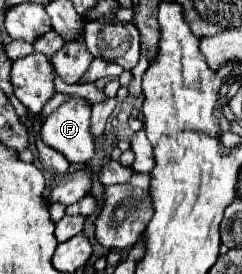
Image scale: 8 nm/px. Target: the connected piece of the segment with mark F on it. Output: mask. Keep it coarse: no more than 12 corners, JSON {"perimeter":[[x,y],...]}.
{"perimeter":[[70,95],[42,125],[42,141],[86,163],[90,107]]}

